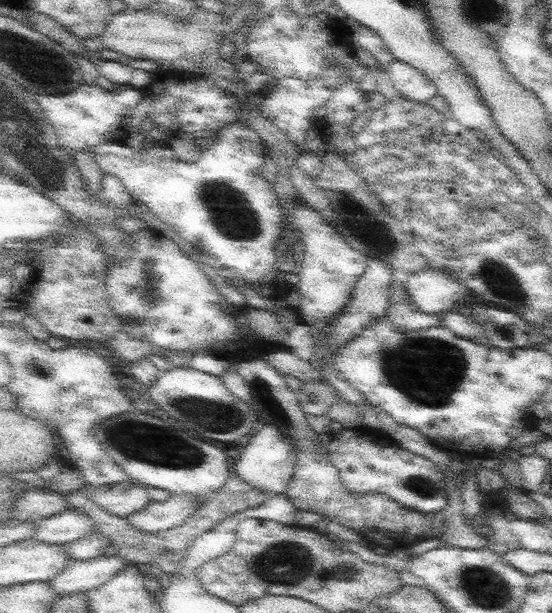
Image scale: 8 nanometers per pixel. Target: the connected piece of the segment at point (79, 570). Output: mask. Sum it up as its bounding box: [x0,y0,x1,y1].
[47,554,129,597]

